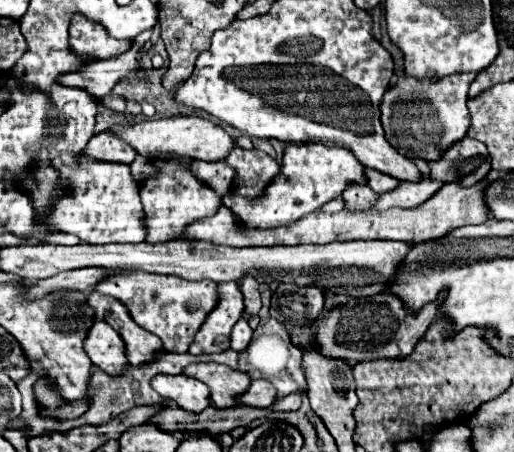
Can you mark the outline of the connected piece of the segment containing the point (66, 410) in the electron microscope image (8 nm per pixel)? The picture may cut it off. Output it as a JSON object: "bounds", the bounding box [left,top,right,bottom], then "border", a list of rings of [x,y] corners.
{"bounds":[34,377,92,417],"border":[[[40,377],[34,385],[38,403],[42,407],[44,415],[54,415],[54,417],[80,417],[90,405],[92,405],[92,397],[88,395],[84,401],[72,401],[72,405],[68,405],[68,401],[64,401],[56,389],[52,389],[52,383],[46,377]]]}

